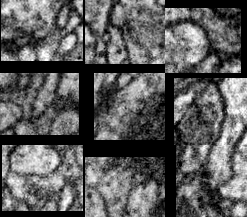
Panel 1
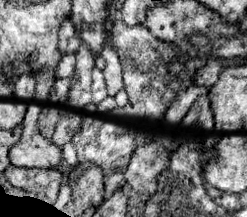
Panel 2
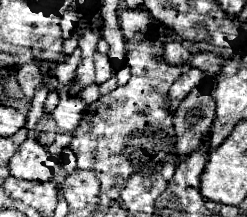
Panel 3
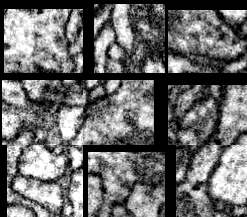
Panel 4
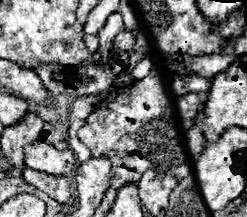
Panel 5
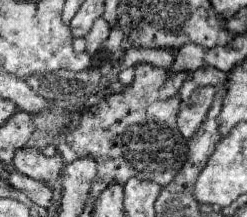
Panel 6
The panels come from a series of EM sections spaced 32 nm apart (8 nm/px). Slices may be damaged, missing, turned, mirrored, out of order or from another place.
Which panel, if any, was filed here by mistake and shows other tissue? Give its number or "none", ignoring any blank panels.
none

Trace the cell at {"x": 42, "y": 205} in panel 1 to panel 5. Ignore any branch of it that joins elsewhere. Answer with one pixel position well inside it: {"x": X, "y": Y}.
{"x": 57, "y": 187}

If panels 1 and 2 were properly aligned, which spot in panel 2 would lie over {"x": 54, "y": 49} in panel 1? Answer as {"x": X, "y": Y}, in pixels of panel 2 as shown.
{"x": 52, "y": 76}

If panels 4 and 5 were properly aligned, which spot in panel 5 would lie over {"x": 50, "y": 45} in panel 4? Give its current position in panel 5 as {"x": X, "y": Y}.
{"x": 60, "y": 31}

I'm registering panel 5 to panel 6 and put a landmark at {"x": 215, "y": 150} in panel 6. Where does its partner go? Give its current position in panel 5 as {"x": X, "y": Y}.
{"x": 203, "y": 155}

